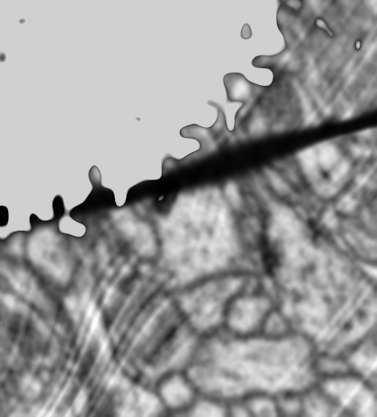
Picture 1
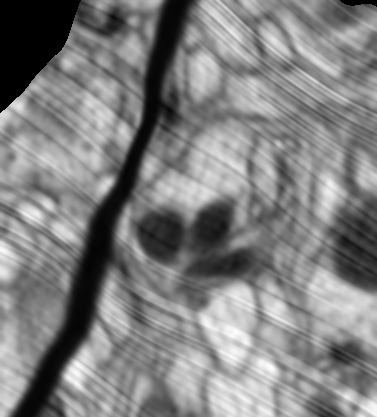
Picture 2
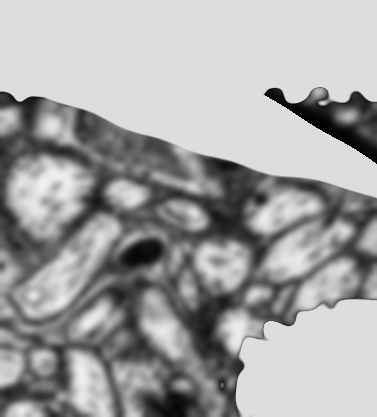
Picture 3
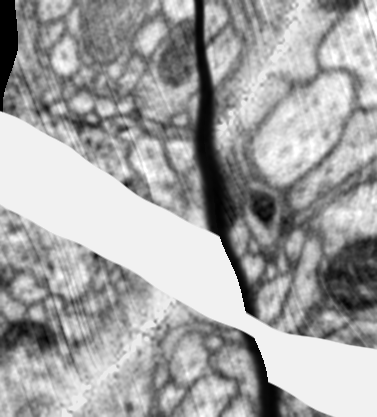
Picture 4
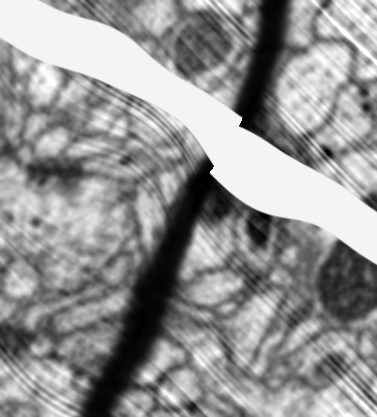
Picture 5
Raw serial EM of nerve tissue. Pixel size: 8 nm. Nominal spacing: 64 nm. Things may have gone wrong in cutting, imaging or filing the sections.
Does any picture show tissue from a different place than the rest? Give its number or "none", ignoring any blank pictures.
3

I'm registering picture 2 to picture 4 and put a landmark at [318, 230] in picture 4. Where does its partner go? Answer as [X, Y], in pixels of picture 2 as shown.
[300, 267]

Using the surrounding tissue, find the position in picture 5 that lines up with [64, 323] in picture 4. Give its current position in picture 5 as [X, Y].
[49, 322]

